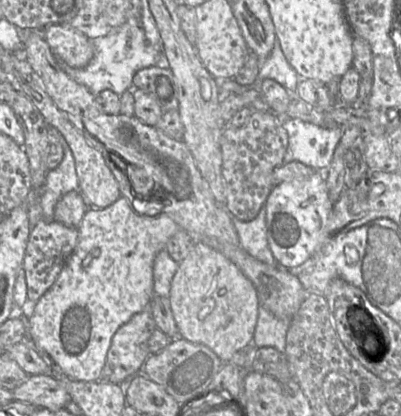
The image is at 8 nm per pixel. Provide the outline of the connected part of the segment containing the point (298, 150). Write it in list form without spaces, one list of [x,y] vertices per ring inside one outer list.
[[[284,118],[282,125],[288,134],[284,163],[298,161],[316,171],[327,170],[341,139],[342,128],[319,126],[295,118]]]

